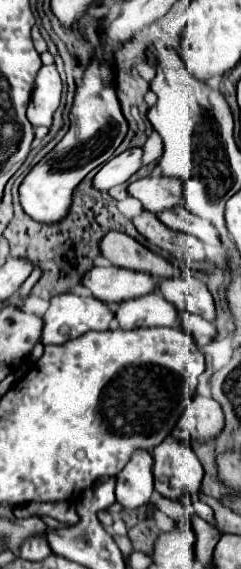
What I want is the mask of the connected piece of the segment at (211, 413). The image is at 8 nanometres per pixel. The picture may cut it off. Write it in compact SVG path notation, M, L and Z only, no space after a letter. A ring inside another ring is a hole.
M194 396L178 420L178 428L194 440L212 440L224 430L224 412L214 398Z

